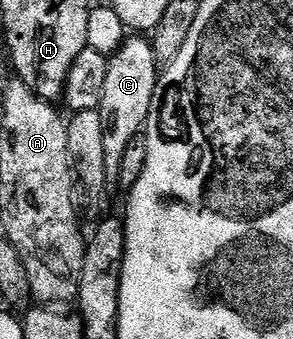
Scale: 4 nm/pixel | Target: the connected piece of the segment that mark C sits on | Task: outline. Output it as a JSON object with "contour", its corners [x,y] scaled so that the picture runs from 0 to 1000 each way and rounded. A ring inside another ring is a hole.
{"contour":[[[427,112],[420,133],[372,171],[362,251],[348,251],[348,298],[334,319],[348,345],[358,522],[369,534],[392,534],[403,522],[430,428],[444,428],[444,416],[457,416],[457,404],[471,404],[495,383],[512,298],[526,298],[536,230],[539,189],[526,168],[526,145],[502,112]]]}

